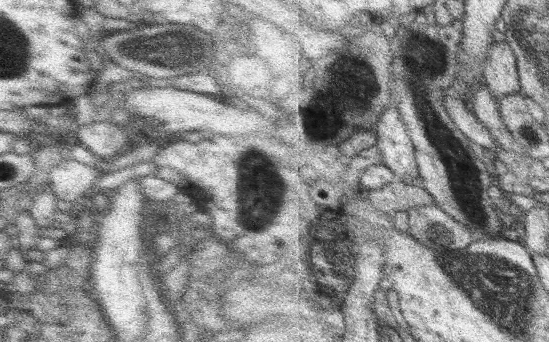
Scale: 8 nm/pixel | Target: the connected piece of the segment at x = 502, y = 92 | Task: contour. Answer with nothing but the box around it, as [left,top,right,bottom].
[483,42,522,100]

